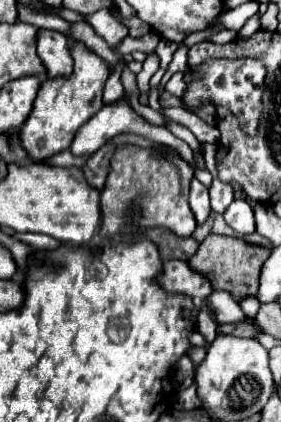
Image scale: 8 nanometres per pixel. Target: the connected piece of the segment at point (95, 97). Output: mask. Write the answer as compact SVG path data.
M71 41L69 51L73 55L73 73L47 79L47 83L39 87L33 111L21 127L21 143L35 163L69 149L79 127L83 127L103 107L101 95L109 77L109 63L83 41Z

